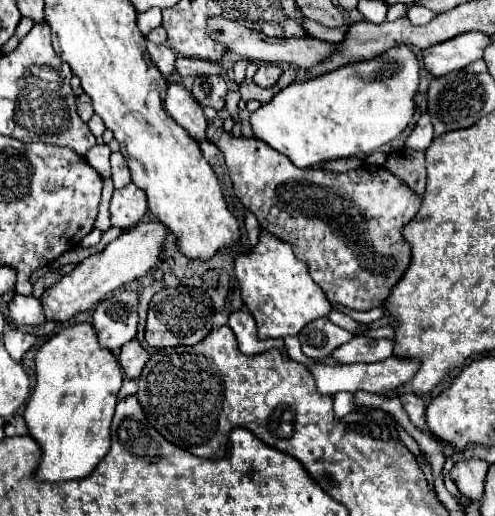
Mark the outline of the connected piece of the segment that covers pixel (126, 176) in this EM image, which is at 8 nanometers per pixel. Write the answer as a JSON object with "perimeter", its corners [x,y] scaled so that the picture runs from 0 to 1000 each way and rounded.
{"perimeter":[[[226,295],[222,318],[226,318],[226,349],[230,349],[230,360],[234,364],[259,360],[267,349],[263,349],[263,326],[255,322],[255,306],[246,306],[242,295]]]}

